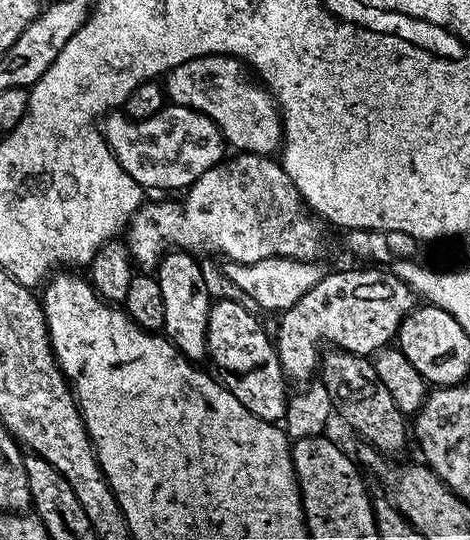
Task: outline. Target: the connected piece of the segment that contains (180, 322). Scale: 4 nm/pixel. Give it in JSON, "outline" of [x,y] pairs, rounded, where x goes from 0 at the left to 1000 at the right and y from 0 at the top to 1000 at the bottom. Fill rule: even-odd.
{"outline":[[[366,463],[349,470],[334,489],[334,515],[347,559],[347,604],[353,626],[372,637],[374,650],[406,669],[423,669],[436,657],[440,633],[440,574],[449,569],[451,548],[440,548],[440,524],[413,470]]]}

